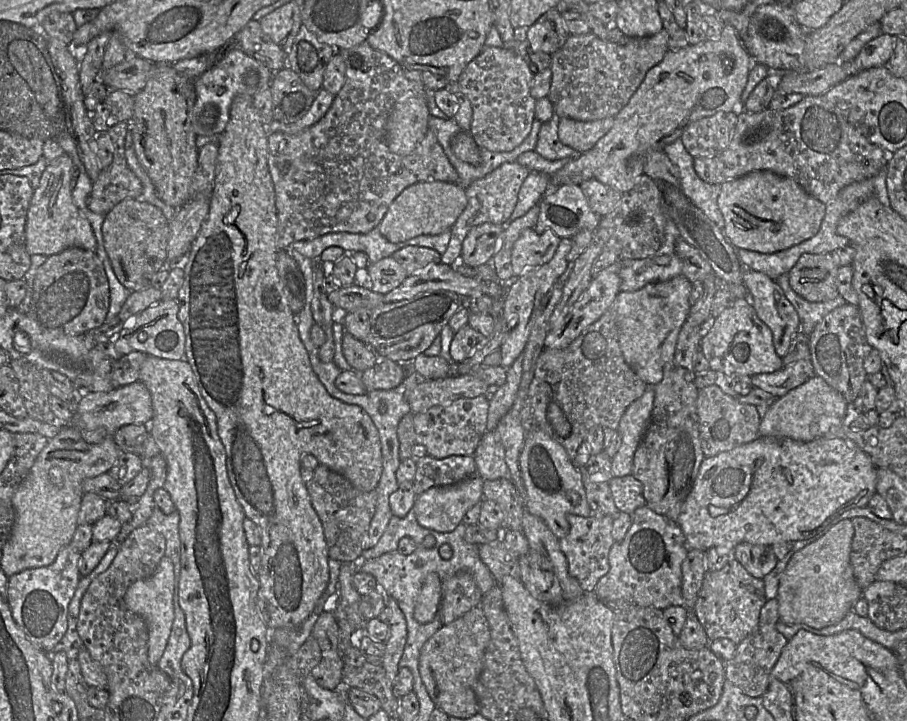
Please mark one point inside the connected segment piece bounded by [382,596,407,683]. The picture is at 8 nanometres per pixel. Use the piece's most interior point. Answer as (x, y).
(395, 645)

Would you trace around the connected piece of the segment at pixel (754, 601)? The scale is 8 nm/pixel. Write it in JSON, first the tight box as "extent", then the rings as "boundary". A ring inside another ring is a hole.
{"extent":[693,558,766,645],"boundary":[[[731,558],[722,569],[706,572],[693,612],[709,641],[727,638],[738,645],[757,626],[766,601],[764,580],[755,578],[740,562]]]}

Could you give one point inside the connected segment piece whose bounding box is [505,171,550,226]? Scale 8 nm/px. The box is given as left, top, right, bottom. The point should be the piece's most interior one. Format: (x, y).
(533, 188)

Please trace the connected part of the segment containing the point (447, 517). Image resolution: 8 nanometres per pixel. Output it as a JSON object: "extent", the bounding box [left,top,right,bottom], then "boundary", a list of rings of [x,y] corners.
{"extent":[413,473,484,533],"boundary":[[[475,473],[458,483],[432,487],[420,494],[413,506],[418,524],[440,533],[453,531],[467,511],[484,500],[483,482]]]}

